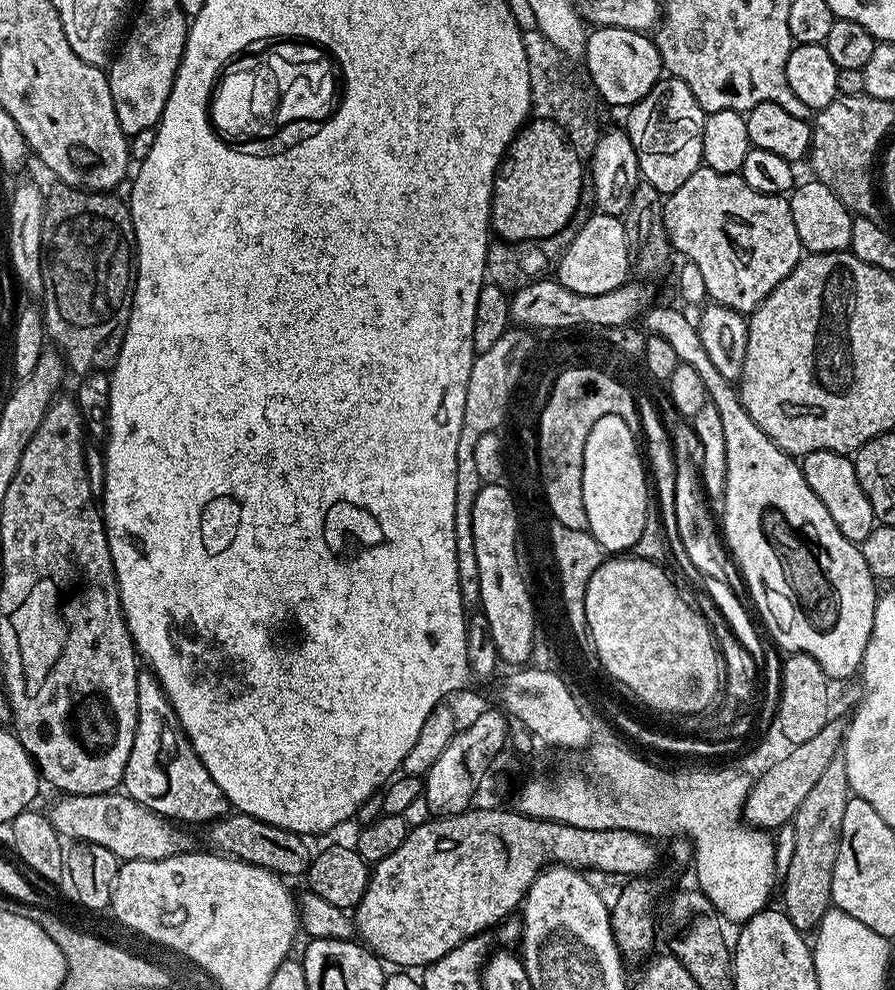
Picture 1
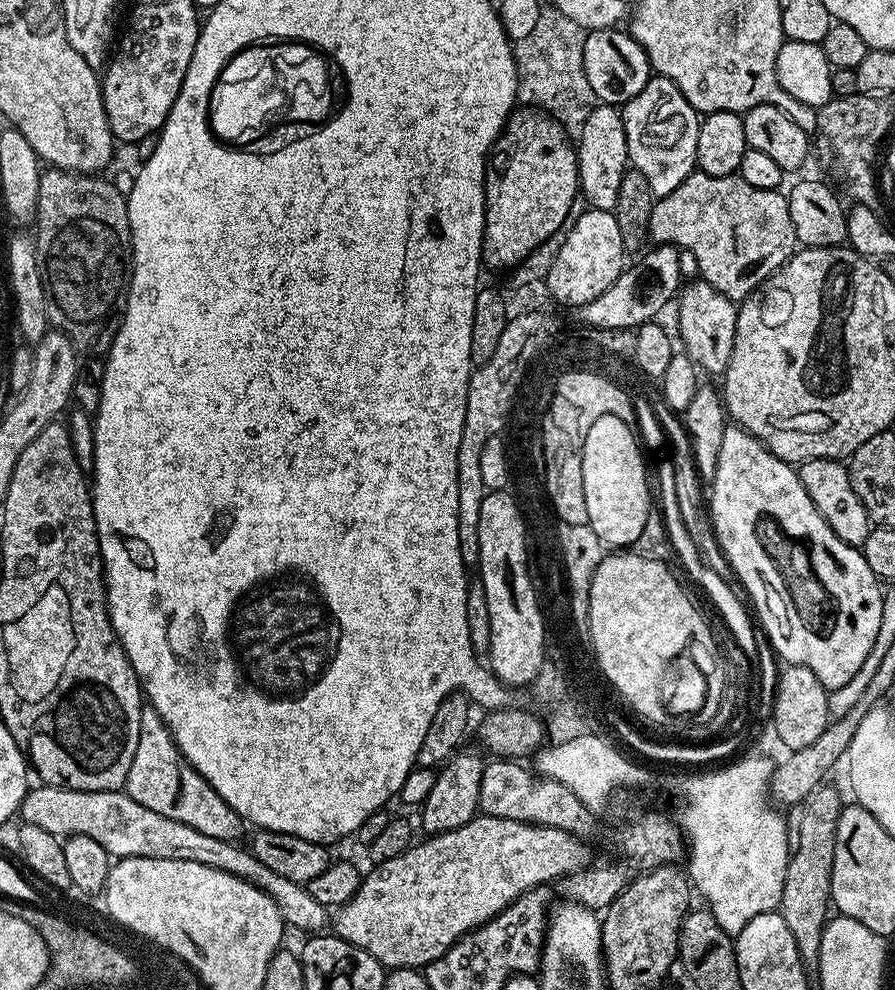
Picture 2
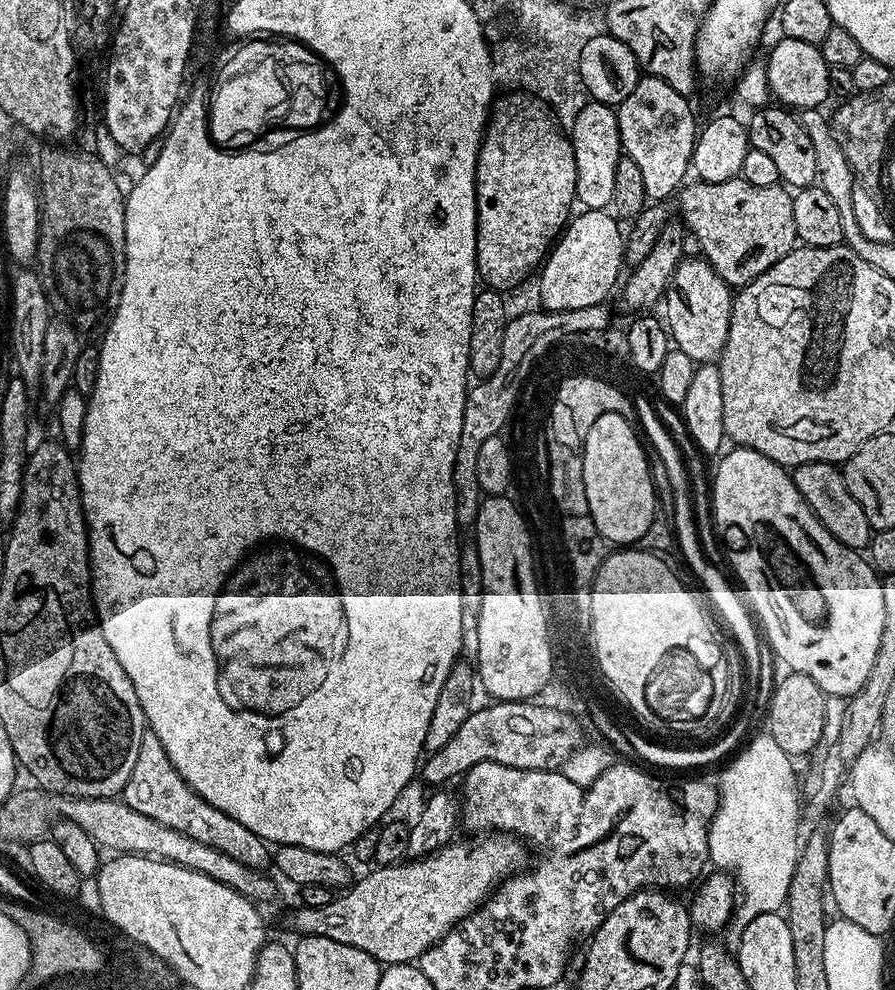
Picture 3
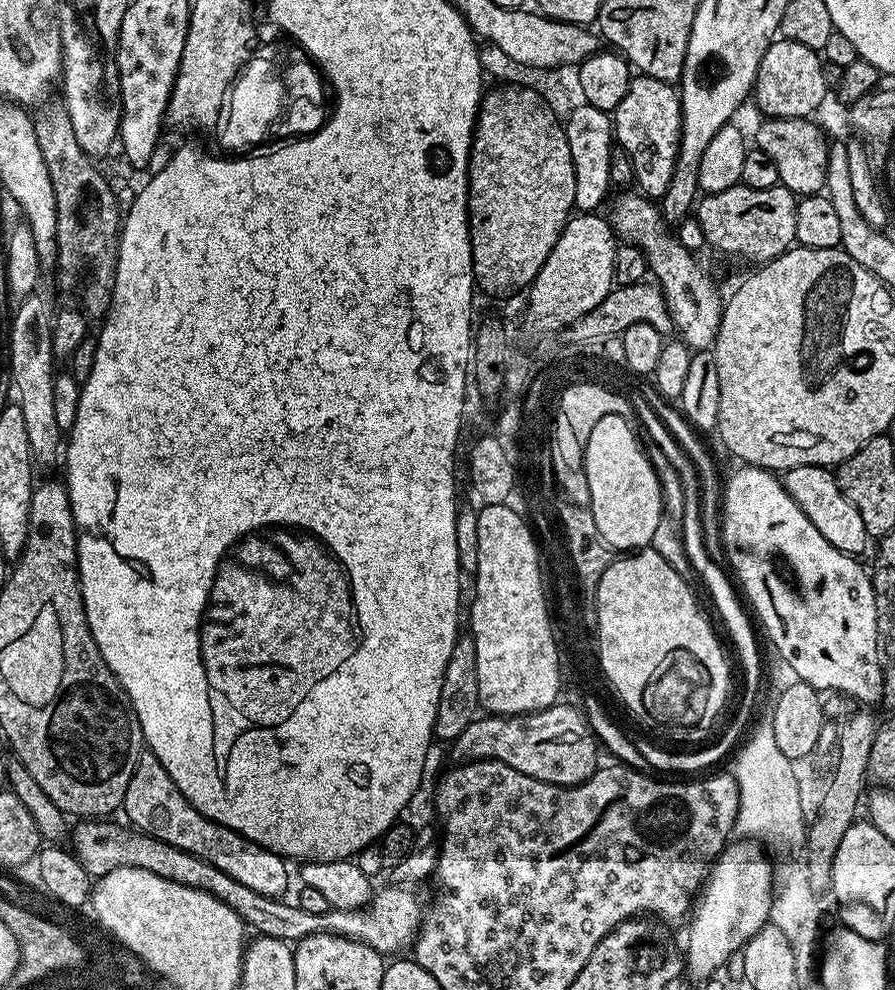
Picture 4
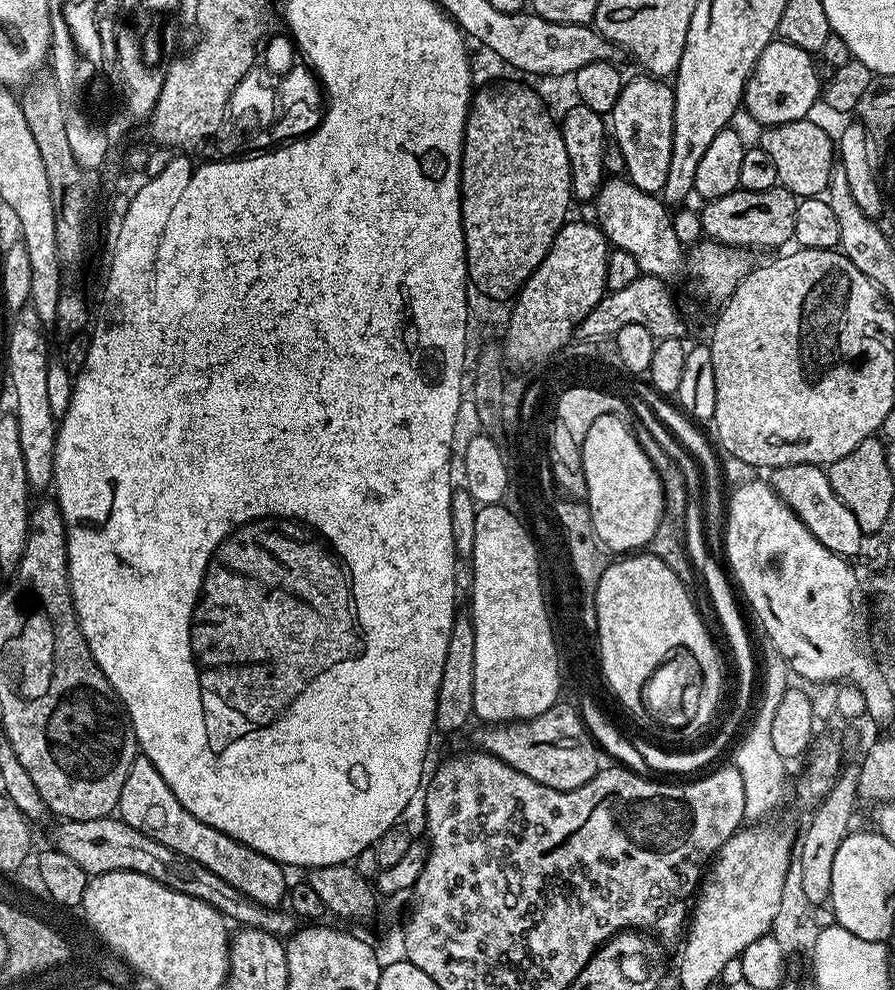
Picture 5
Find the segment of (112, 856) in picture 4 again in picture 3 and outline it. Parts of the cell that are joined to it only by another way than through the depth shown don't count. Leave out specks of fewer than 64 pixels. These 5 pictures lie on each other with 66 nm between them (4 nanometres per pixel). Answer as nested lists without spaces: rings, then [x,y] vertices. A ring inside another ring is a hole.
[[[488,834],[476,839],[480,840],[474,841],[473,844],[451,842],[441,846],[436,852],[419,858],[408,858],[399,864],[373,867],[373,872],[366,873],[356,885],[353,883],[347,890],[333,895],[332,900],[326,902],[326,906],[297,906],[289,914],[288,924],[294,931],[300,932],[301,937],[321,936],[334,942],[342,942],[346,946],[354,946],[370,954],[384,966],[419,961],[427,948],[434,947],[449,930],[456,927],[474,909],[479,908],[497,886],[525,867],[525,845],[515,835]]]

